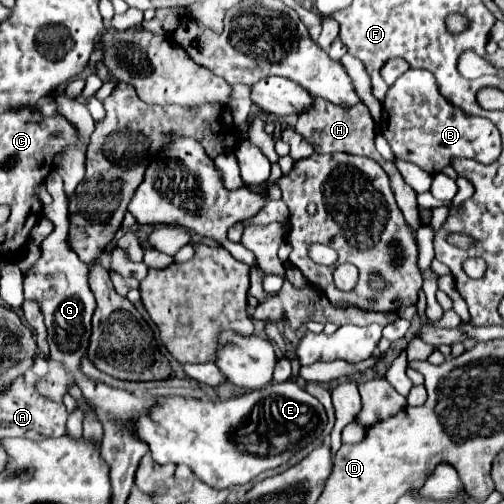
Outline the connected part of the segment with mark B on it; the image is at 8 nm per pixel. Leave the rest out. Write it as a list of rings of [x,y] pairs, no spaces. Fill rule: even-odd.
[[[410,68],[388,88],[380,130],[396,158],[412,162],[428,174],[440,172],[454,156],[492,164],[502,150],[498,128],[488,118],[466,114],[458,110],[458,106],[446,102],[438,90],[436,78],[428,70]]]

